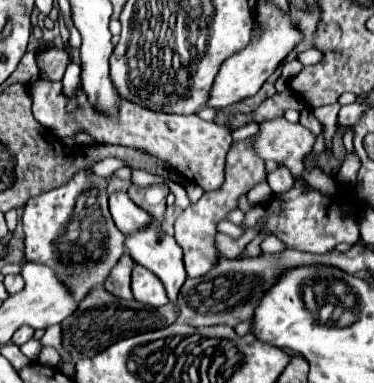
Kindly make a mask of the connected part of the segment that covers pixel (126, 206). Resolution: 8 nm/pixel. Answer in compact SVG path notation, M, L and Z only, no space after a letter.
M127 192L109 194L109 210L117 228L123 234L131 234L153 222L153 218L145 210L141 210L137 204L131 202Z

